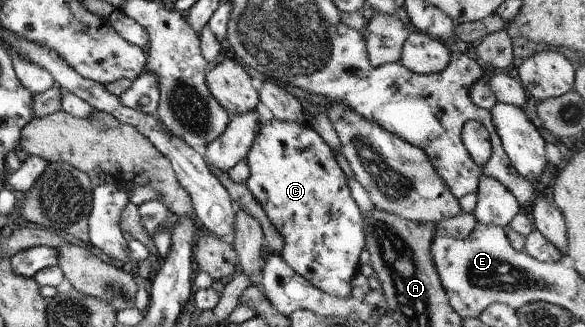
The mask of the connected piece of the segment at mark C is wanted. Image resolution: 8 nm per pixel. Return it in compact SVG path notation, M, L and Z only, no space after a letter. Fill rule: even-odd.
M259 116L258 133L247 151L246 165L249 174L244 185L284 241L279 256L312 287L340 299L350 298L350 280L357 274L366 227L362 212L350 195L347 179L328 145L309 127Z

